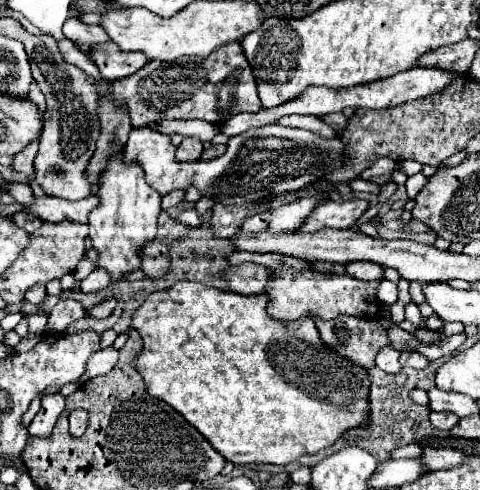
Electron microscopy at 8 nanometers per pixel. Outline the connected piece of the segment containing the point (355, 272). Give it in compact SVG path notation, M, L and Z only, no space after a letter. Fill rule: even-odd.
M366 262L366 264L346 264L344 268L350 276L360 278L360 280L380 280L380 278L384 278L384 270L382 270L380 264L370 264L370 262Z

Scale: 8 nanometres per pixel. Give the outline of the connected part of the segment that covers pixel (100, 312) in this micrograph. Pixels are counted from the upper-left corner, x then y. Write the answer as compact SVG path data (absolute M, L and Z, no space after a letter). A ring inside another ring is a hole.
M106 298L106 300L102 300L100 304L92 306L92 308L88 310L88 314L94 316L94 318L106 318L106 316L110 316L110 312L114 310L114 306L116 306L116 298Z

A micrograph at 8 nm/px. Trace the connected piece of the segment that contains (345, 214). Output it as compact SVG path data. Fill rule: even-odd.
M354 198L354 200L346 200L346 202L326 202L320 204L310 218L306 220L306 224L300 228L302 232L316 232L322 228L352 228L358 218L370 208L368 200L362 198Z

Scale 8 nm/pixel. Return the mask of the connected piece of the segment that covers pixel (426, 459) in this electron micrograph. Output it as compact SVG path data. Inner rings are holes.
M424 448L420 460L426 472L432 472L432 470L460 466L464 462L464 452L452 448Z

